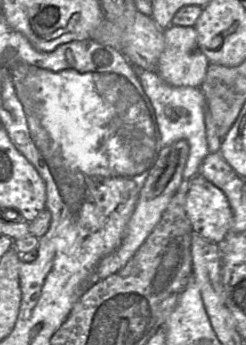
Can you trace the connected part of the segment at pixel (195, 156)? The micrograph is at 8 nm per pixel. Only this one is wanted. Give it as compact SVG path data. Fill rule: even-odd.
M145 69L137 70L137 76L150 99L158 124L161 146L165 147L184 139L189 144L189 156L183 170L184 180L189 180L199 173L204 158L209 154L206 139L205 111L206 98L200 87L178 87L166 83L157 72Z

